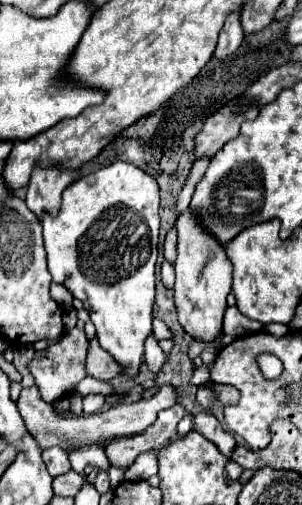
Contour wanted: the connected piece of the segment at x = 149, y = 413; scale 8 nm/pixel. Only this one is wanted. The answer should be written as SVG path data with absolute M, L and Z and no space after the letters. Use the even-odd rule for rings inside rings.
M170 385L162 387L150 399L142 399L142 401L132 403L132 405L116 405L116 407L104 411L104 413L94 413L94 415L88 415L88 417L70 417L70 419L58 417L48 403L40 401L40 395L38 395L36 387L22 389L20 399L18 399L18 411L20 411L22 419L26 421L26 427L28 427L30 435L34 435L34 439L38 441L38 445L42 449L62 447L64 451L78 449L78 447L84 447L84 445L104 445L106 441L112 441L116 437L138 435L148 425L152 425L152 421L156 421L158 411L168 409L172 405L176 405L176 393Z

